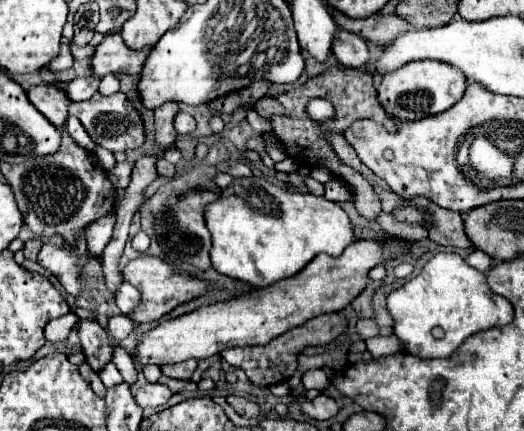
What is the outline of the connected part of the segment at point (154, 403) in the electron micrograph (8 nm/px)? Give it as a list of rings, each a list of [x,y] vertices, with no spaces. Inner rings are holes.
[[[146,383],[138,389],[136,393],[136,403],[146,409],[146,407],[160,407],[164,405],[168,399],[172,397],[172,391],[166,387],[166,385],[160,385],[160,383]]]

